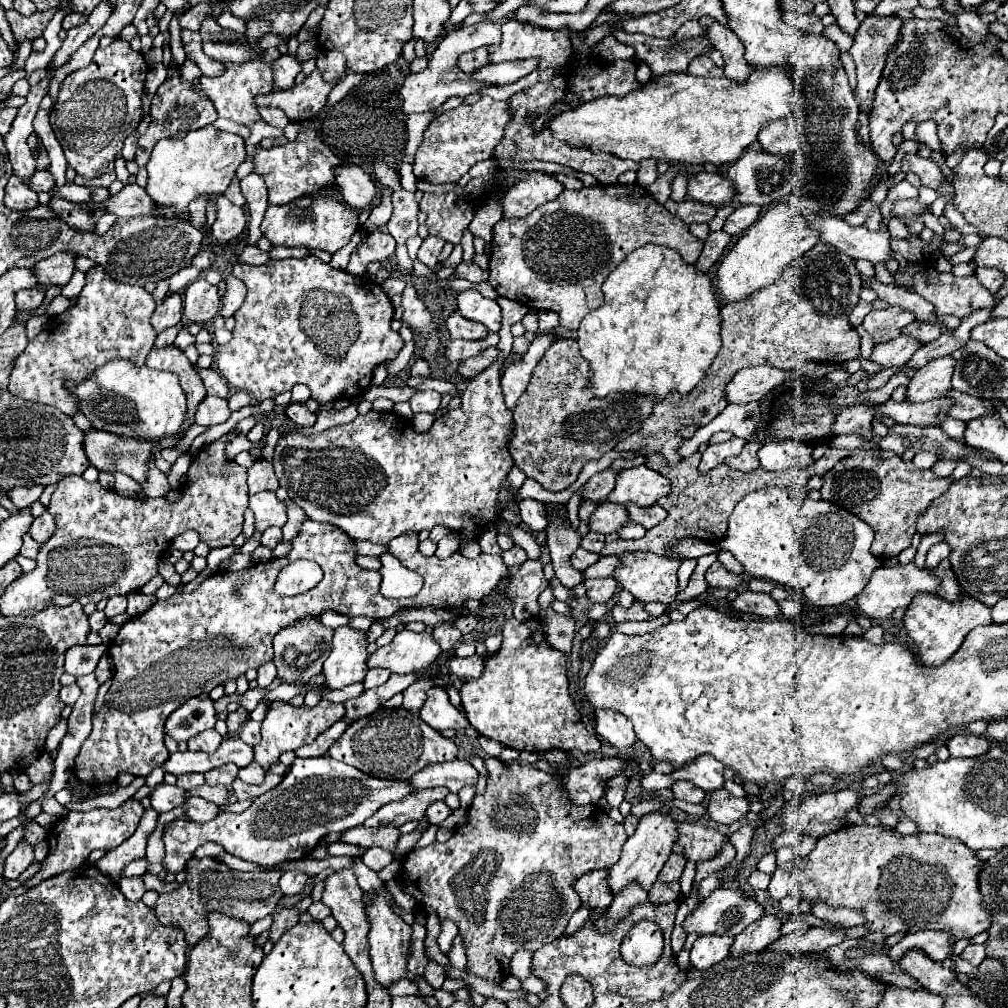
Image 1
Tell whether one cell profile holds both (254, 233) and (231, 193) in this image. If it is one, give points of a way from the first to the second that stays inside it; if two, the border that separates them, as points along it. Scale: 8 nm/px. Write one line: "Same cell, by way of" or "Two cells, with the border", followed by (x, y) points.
Two cells, with the border (240, 181), (241, 191), (243, 192), (245, 199), (247, 200), (246, 207)

